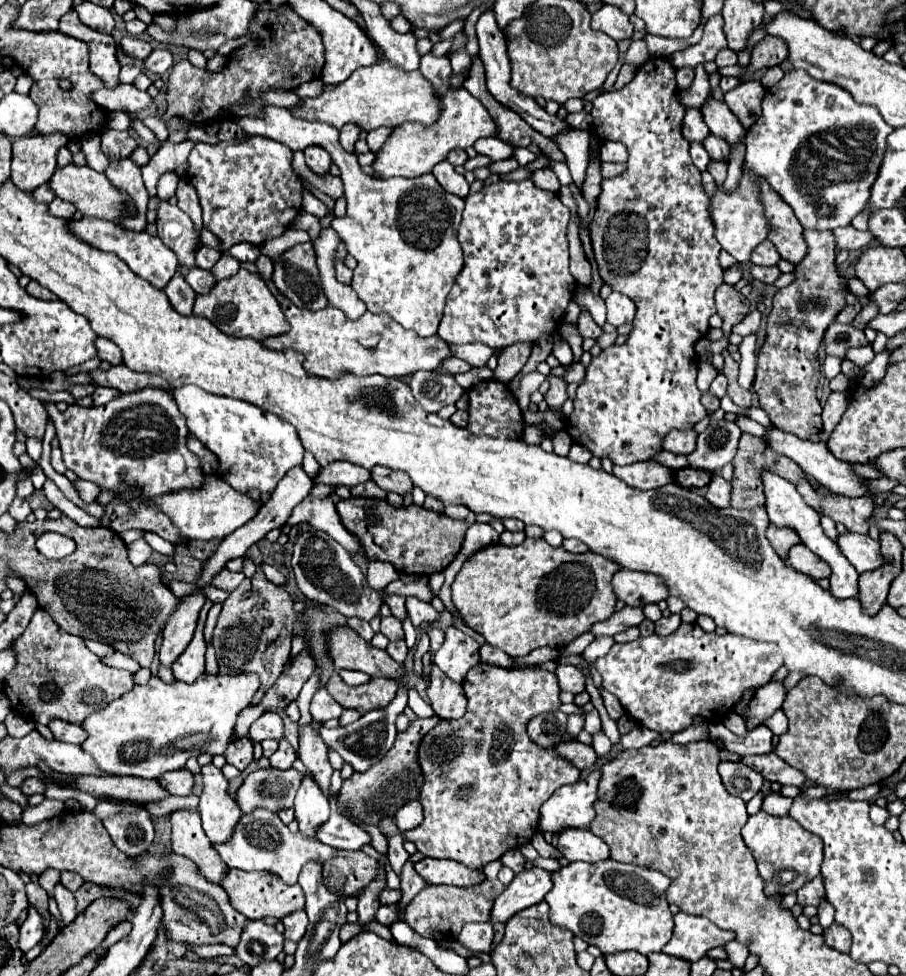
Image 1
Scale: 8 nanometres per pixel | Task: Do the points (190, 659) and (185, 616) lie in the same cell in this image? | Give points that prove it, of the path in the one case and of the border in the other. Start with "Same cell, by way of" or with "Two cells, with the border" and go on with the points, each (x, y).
Two cells, with the border (172, 668), (176, 659), (182, 655), (190, 644), (197, 627), (200, 611), (207, 598)

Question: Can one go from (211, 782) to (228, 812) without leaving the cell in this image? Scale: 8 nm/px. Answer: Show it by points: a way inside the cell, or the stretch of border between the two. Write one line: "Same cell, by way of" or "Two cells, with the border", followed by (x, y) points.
Same cell, by way of (213, 801)

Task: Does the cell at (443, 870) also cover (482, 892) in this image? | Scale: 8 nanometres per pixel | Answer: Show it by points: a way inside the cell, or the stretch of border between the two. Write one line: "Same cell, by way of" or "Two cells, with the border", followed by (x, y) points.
Two cells, with the border (427, 884), (469, 887), (470, 885), (475, 885), (476, 883), (485, 881), (487, 878)

